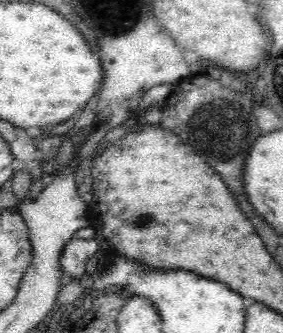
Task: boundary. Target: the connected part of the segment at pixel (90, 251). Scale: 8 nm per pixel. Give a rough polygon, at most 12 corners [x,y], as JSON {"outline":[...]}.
{"outline":[[74,237],[58,263],[64,284],[76,283],[86,265],[102,251],[94,238]]}

